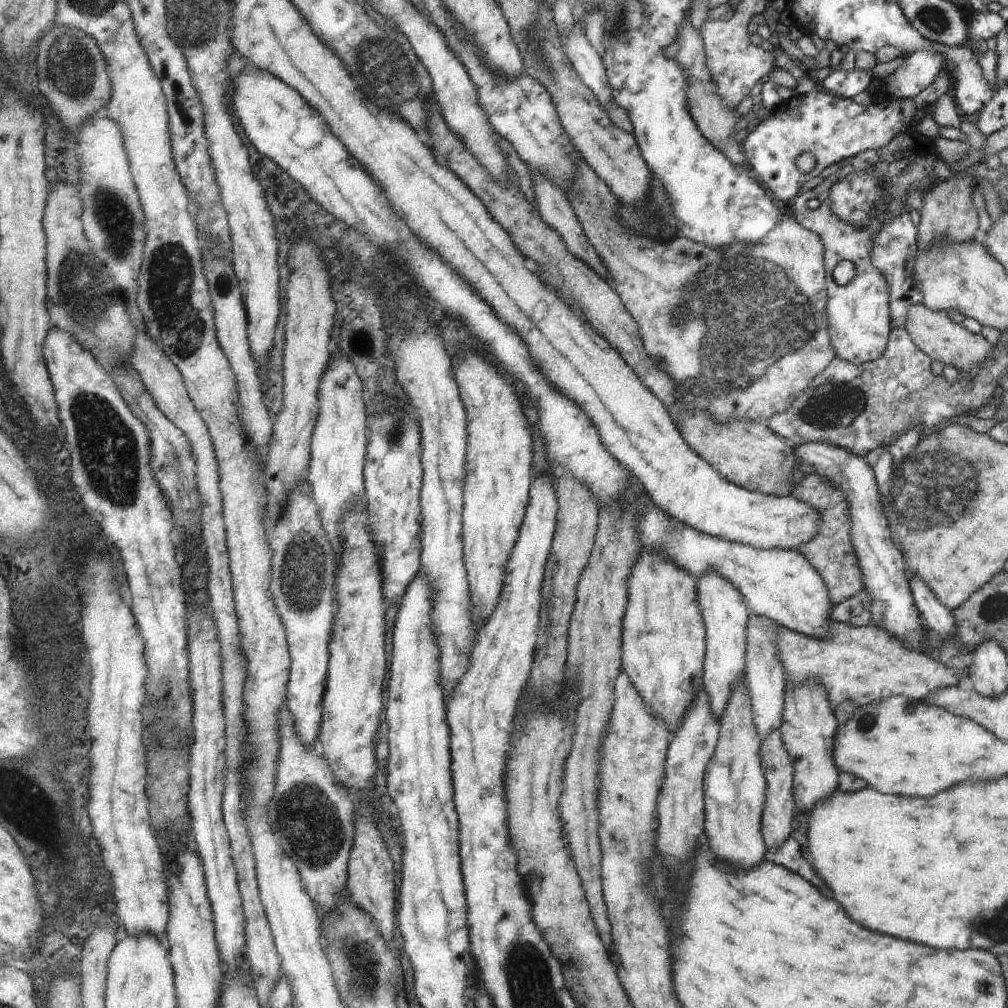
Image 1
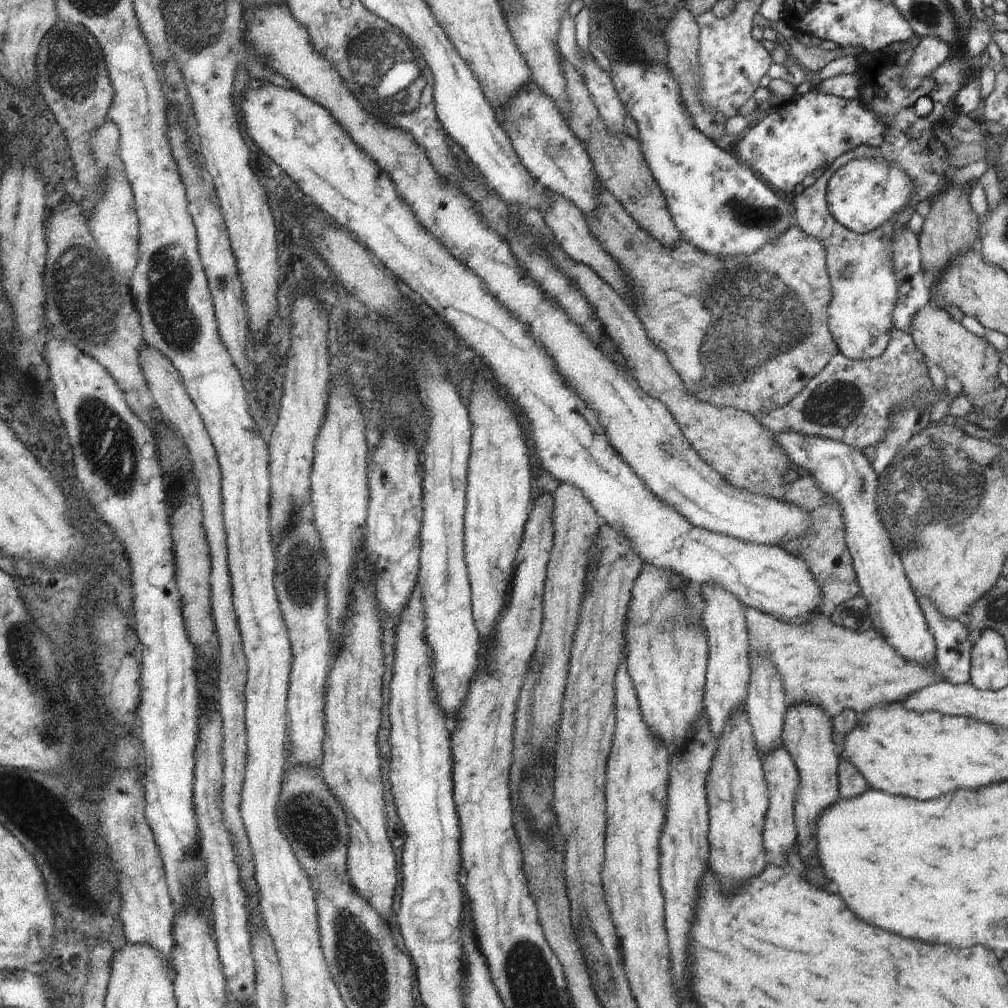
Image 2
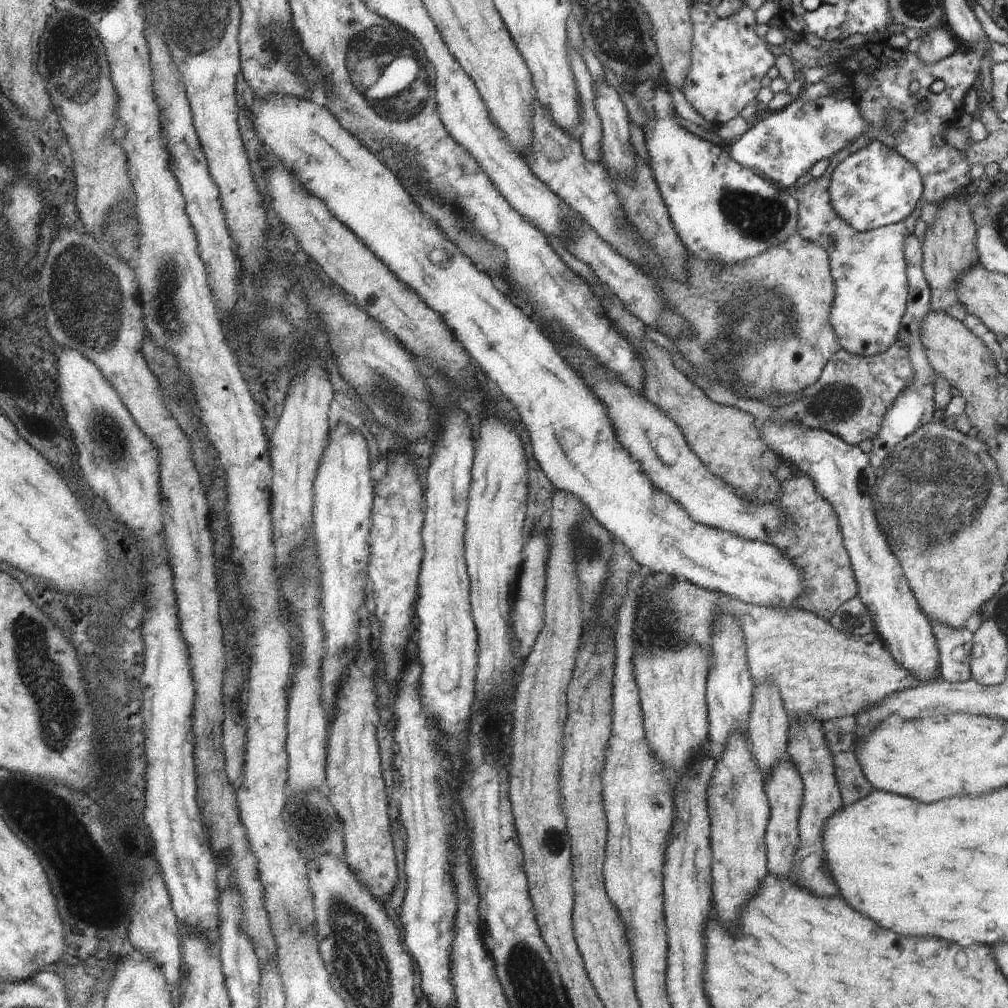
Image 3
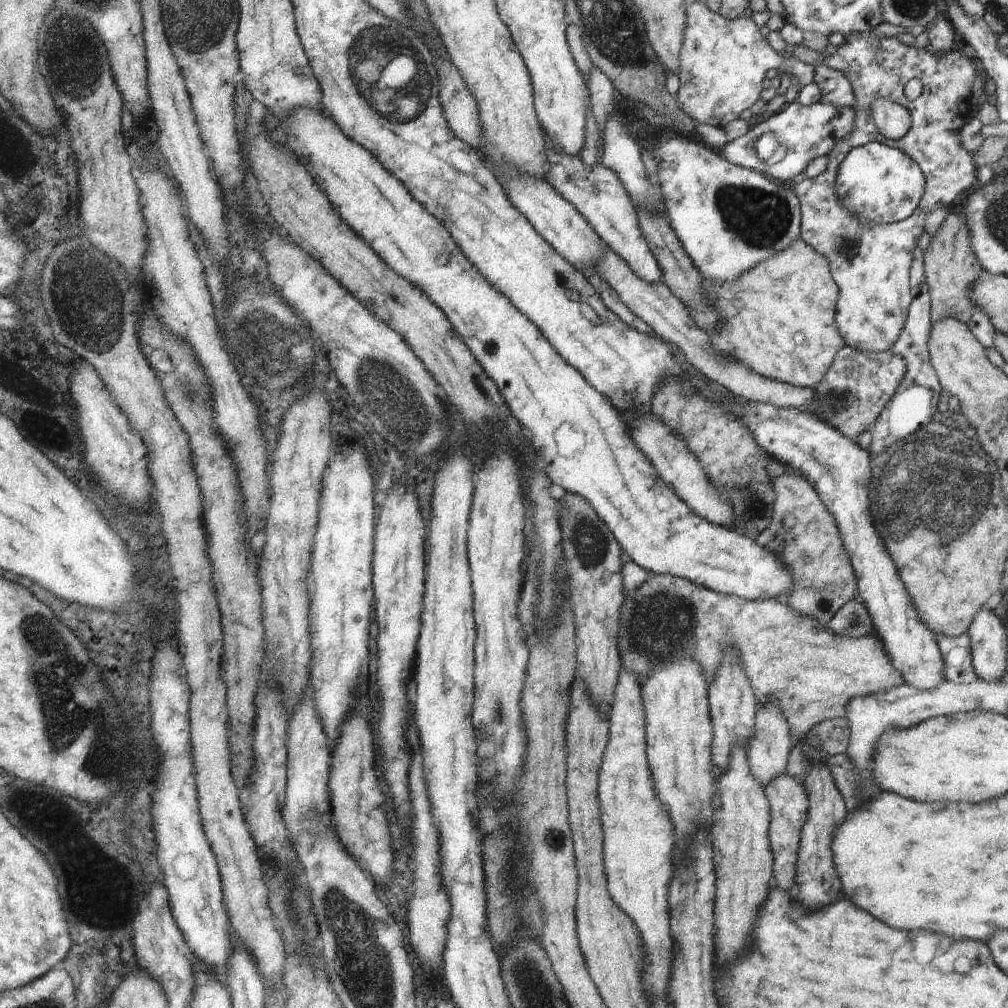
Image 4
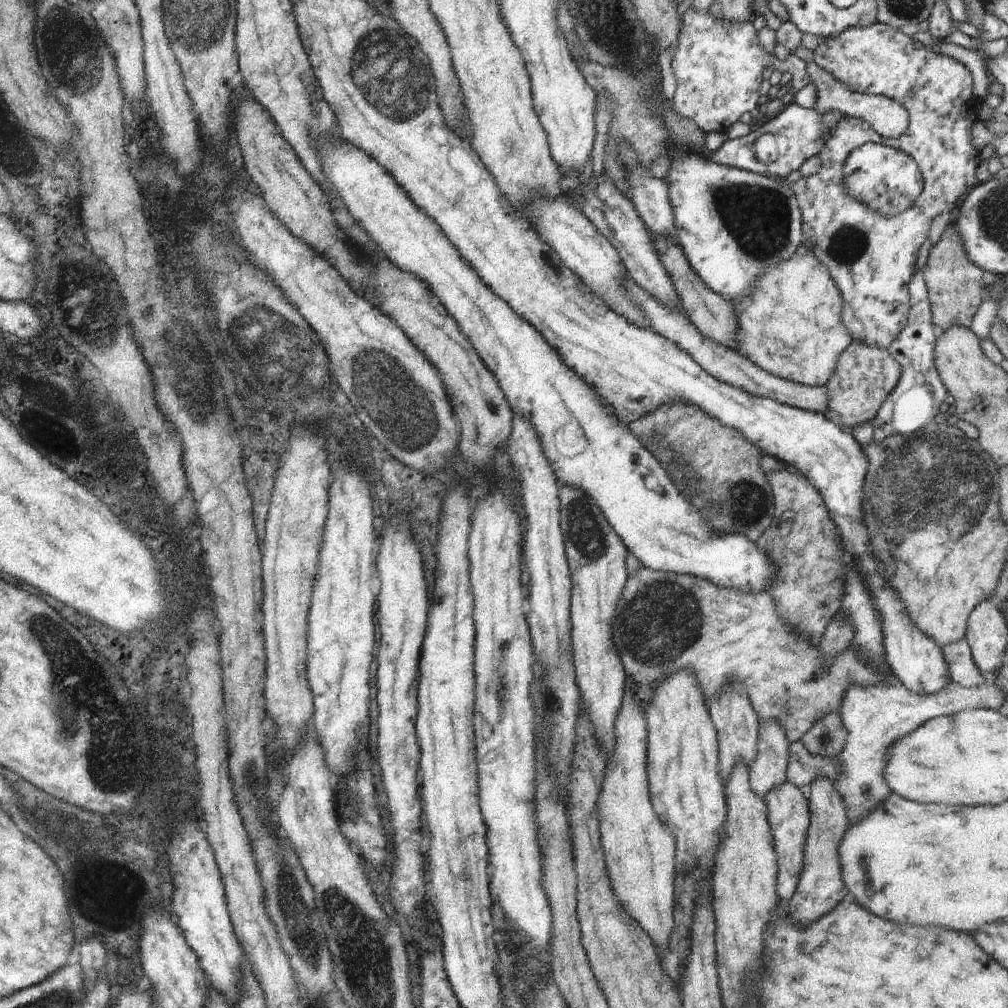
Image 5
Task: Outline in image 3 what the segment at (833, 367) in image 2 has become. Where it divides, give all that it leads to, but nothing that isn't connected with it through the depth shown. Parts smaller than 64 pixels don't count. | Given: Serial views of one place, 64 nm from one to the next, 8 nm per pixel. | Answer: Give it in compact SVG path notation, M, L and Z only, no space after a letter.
M645 326L645 338L649 338L649 342L653 342L657 348L665 350L669 360L671 360L671 364L673 364L673 368L679 370L685 378L689 378L713 404L729 406L729 408L735 408L735 410L751 416L755 426L759 426L765 420L777 422L777 420L797 418L805 426L823 428L823 430L839 436L841 440L845 440L851 446L857 446L865 438L873 438L873 434L879 428L881 416L885 416L885 410L893 404L893 400L901 394L901 390L907 388L913 382L913 370L909 366L909 350L905 346L901 346L899 342L895 342L883 354L865 356L865 358L853 356L853 354L849 354L845 350L837 350L833 354L833 360L827 362L827 366L821 372L819 380L813 386L803 390L803 398L801 400L795 400L789 406L773 410L773 408L765 406L763 402L759 402L759 400L737 396L729 388L721 386L719 382L713 382L707 376L699 374L693 366L687 364L687 360L673 346L673 342L669 338L665 338L659 330Z

